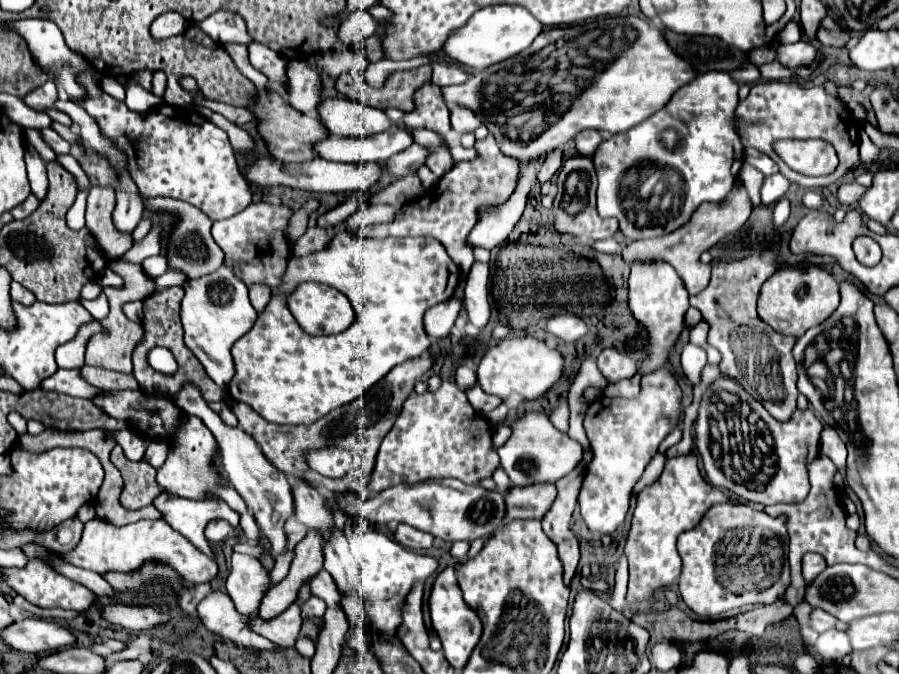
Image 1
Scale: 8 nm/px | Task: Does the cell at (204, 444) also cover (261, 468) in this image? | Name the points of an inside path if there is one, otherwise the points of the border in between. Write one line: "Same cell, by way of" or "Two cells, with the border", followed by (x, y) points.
Two cells, with the border (183, 413), (198, 416), (206, 424), (218, 443), (218, 458)

